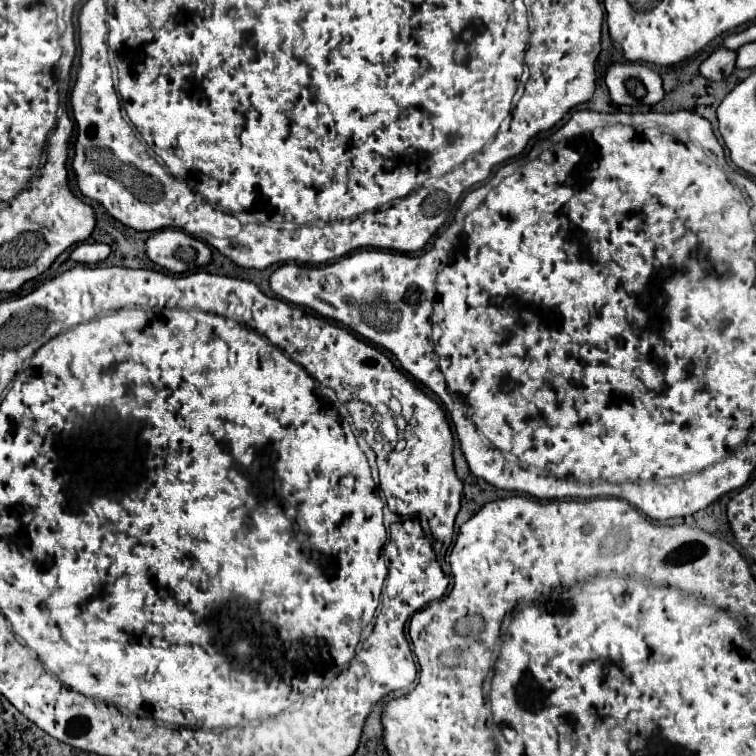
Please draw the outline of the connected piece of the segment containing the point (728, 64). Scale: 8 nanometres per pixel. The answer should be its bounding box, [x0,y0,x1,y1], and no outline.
[700,48,736,82]

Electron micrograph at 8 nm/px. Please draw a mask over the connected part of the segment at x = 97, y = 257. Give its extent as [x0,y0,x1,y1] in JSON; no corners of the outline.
[70,242,110,264]

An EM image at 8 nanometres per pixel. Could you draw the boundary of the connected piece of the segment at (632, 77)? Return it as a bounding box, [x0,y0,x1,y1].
[606,64,662,106]

